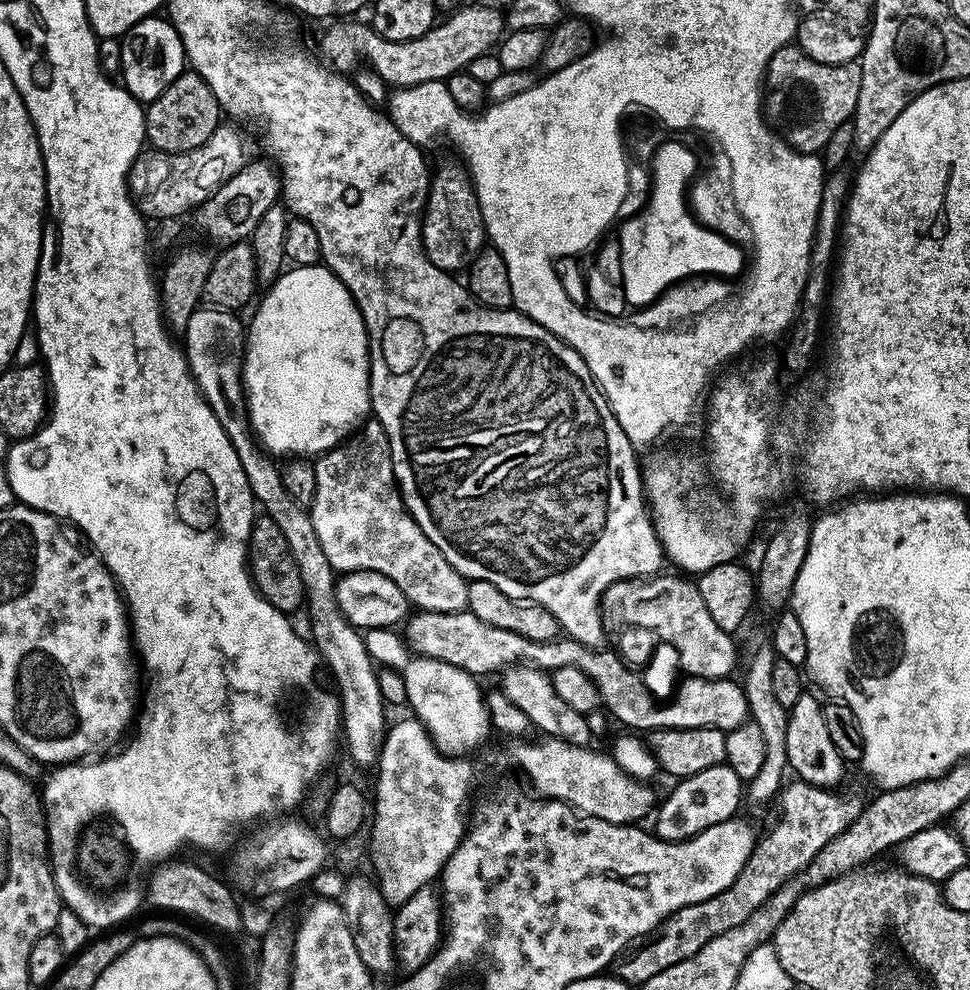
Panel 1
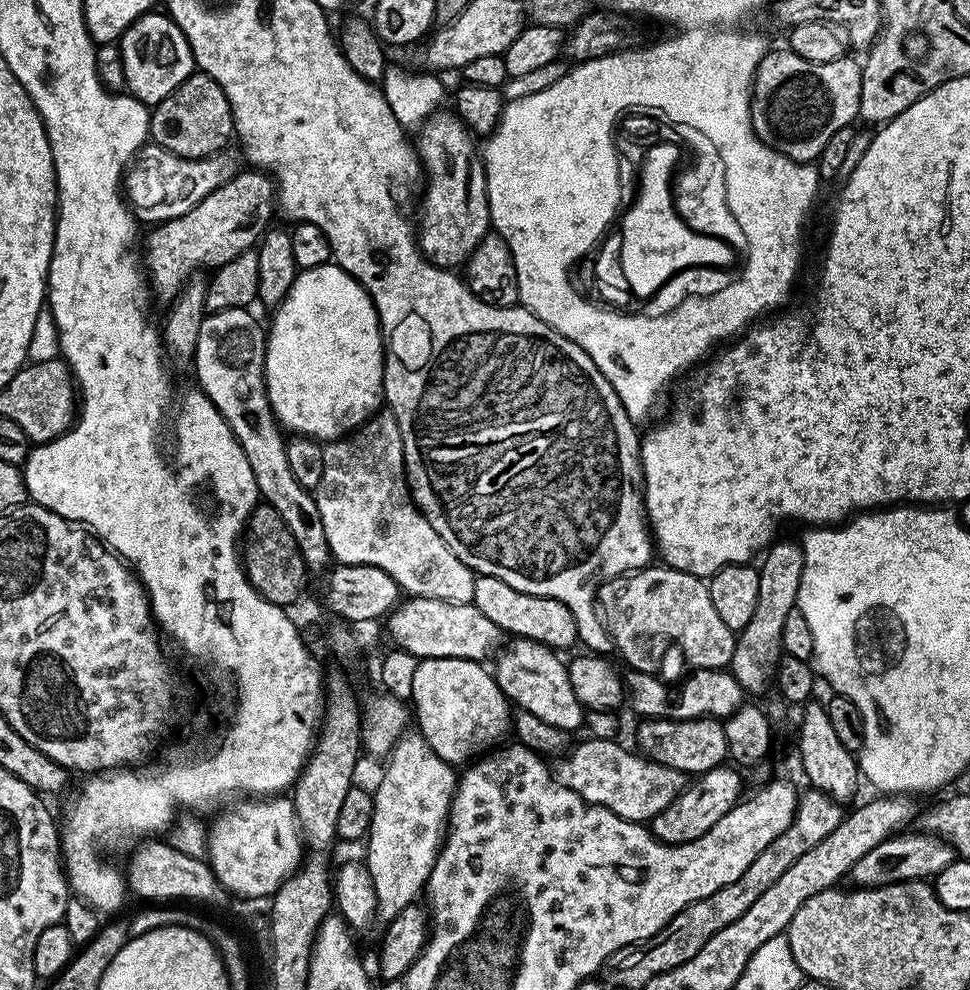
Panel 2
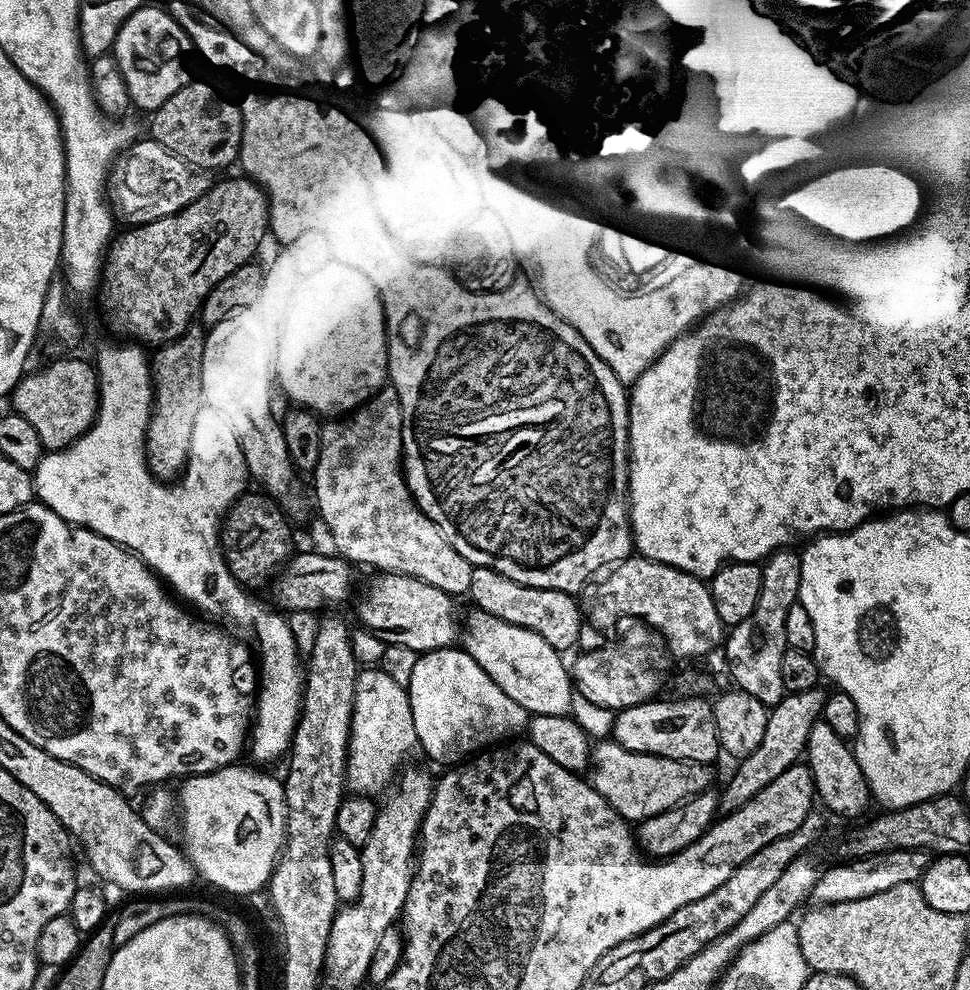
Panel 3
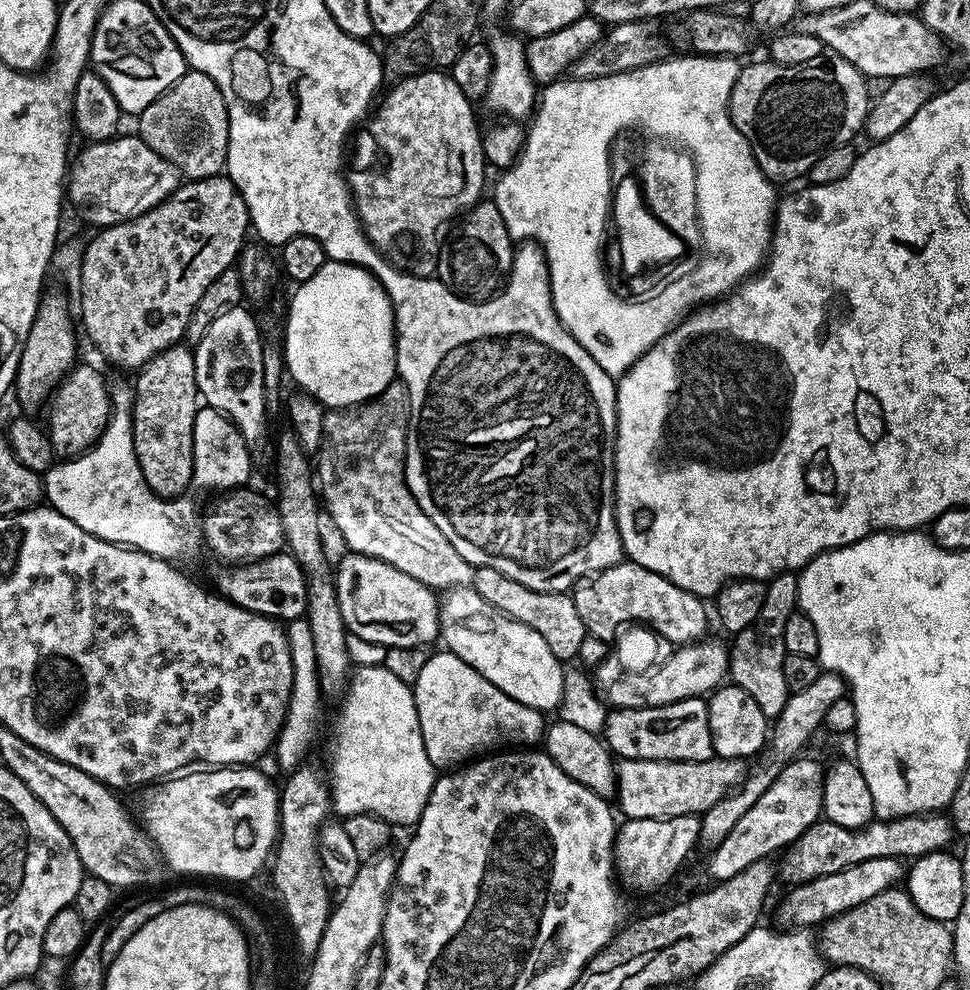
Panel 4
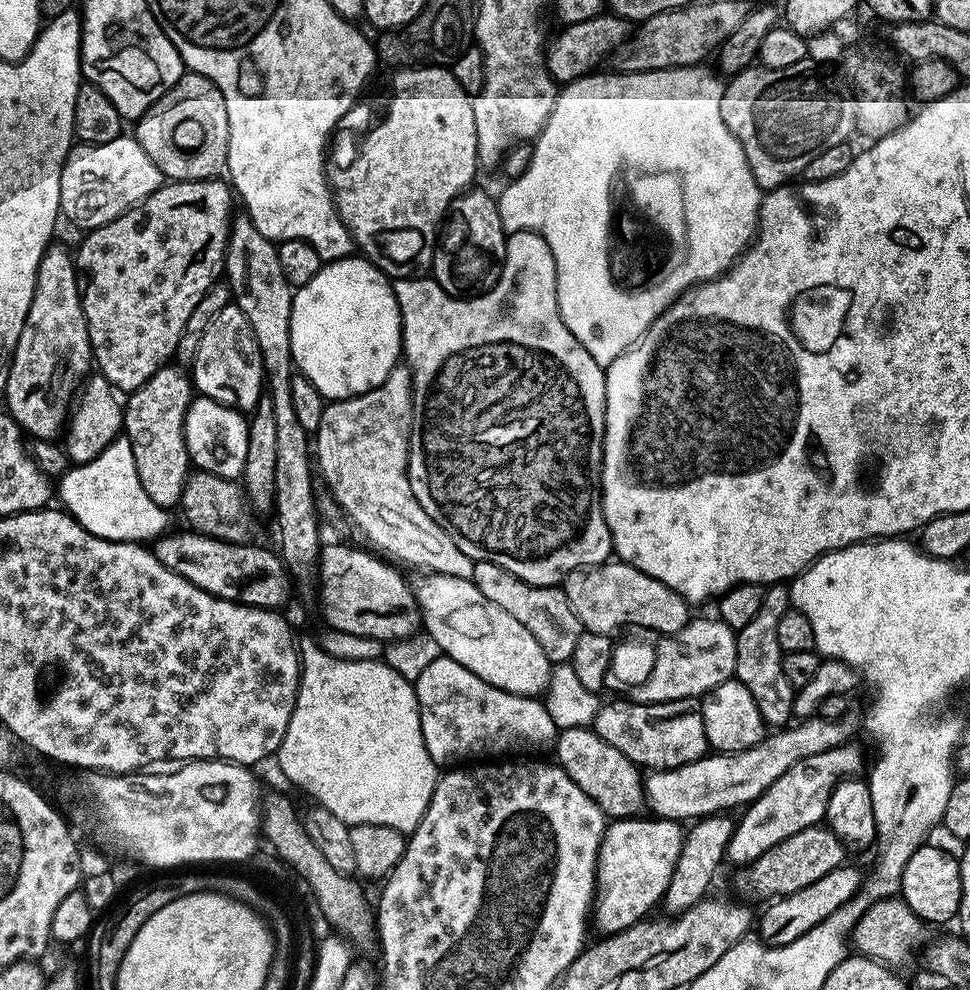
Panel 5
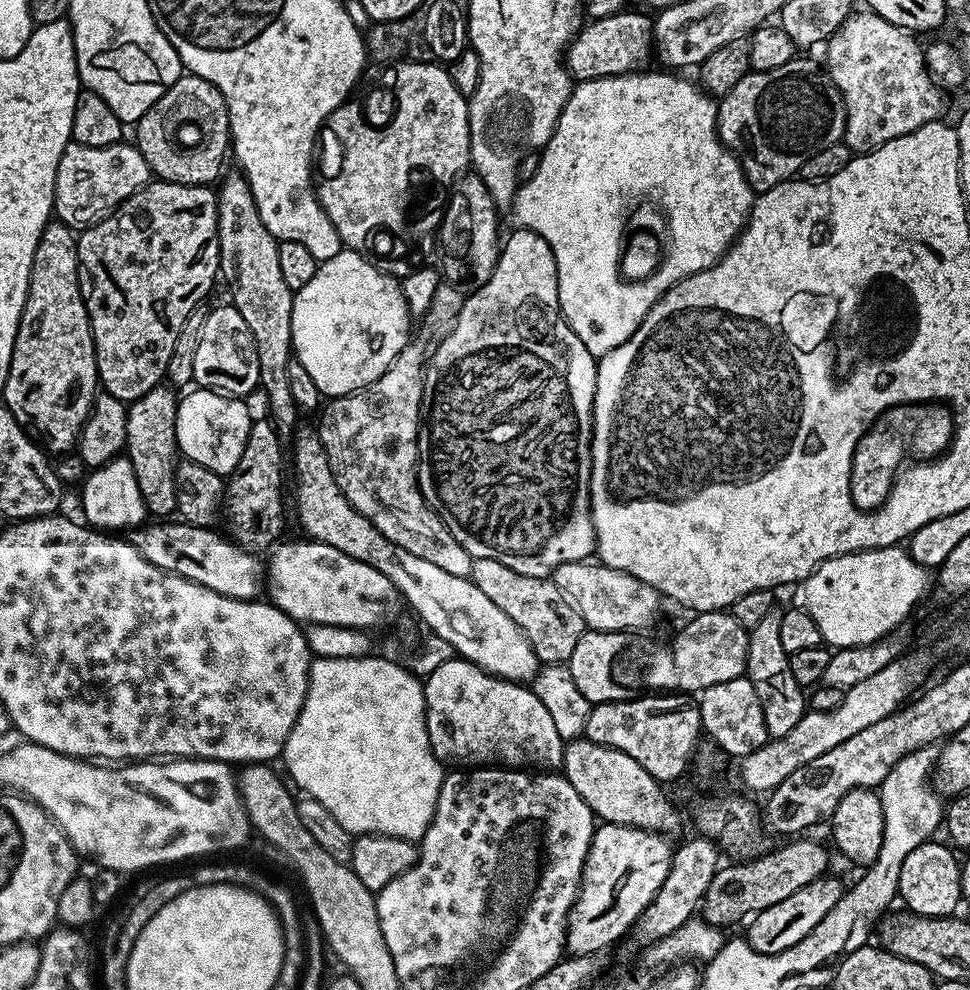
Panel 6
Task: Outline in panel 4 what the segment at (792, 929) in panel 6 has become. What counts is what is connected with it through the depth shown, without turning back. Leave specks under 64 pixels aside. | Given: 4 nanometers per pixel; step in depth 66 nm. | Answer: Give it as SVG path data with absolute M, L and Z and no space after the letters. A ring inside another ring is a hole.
M897 857L890 858L870 858L870 862L858 862L858 866L850 866L846 870L838 870L838 874L826 874L822 878L814 878L807 880L805 884L797 884L791 889L792 893L785 898L777 910L776 916L780 919L779 927L784 930L791 929L795 926L800 930L808 930L815 926L823 925L834 916L840 916L846 910L857 908L862 902L870 902L870 898L874 898L874 894L882 894L887 888L899 885L905 879L906 868Z

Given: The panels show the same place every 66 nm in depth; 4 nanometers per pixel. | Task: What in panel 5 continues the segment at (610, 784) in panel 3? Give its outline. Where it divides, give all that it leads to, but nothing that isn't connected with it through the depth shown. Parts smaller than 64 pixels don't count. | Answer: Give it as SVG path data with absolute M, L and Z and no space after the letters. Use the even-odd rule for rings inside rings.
M806 718L797 728L784 726L773 734L765 735L754 746L741 752L716 752L705 754L701 760L677 768L652 770L643 777L644 798L651 815L661 820L695 822L706 816L727 813L728 808L739 809L758 799L770 785L778 782L790 766L810 758L810 754L822 754L849 743L856 732L852 718L822 720Z

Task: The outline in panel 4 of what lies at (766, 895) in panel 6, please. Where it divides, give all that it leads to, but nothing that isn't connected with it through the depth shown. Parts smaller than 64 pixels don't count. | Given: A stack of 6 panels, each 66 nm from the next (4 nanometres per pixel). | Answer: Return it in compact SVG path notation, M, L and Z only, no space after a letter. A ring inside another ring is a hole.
M943 811L920 812L916 816L899 816L893 820L873 818L865 828L838 826L826 819L811 824L783 853L784 861L778 864L778 872L789 880L789 885L805 884L807 880L822 878L826 874L838 874L858 862L870 862L870 858L915 858L931 852L943 852L954 837L951 819Z

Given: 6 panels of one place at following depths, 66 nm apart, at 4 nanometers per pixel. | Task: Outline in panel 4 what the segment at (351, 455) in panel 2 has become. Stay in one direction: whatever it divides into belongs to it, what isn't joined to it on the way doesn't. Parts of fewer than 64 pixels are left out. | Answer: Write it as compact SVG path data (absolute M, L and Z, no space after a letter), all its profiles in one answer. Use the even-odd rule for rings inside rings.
M393 382L382 394L353 408L328 410L324 414L324 436L318 453L318 492L323 507L332 515L338 531L344 535L353 553L372 556L386 562L410 578L418 578L427 588L447 590L471 585L473 565L464 563L462 554L446 542L442 530L426 518L414 494L410 494L404 480L404 455L408 437L408 391L399 382Z

